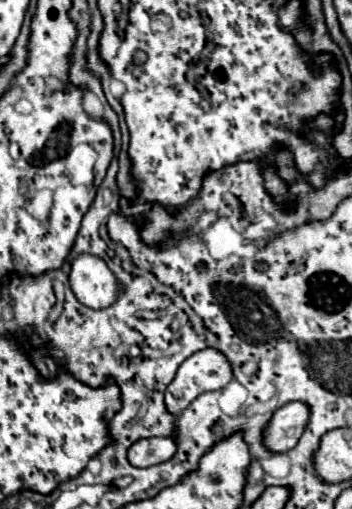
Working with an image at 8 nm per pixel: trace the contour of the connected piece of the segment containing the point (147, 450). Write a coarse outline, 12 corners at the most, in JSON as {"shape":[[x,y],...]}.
{"shape":[[141,438],[127,450],[131,466],[147,468],[175,454],[173,438]]}

